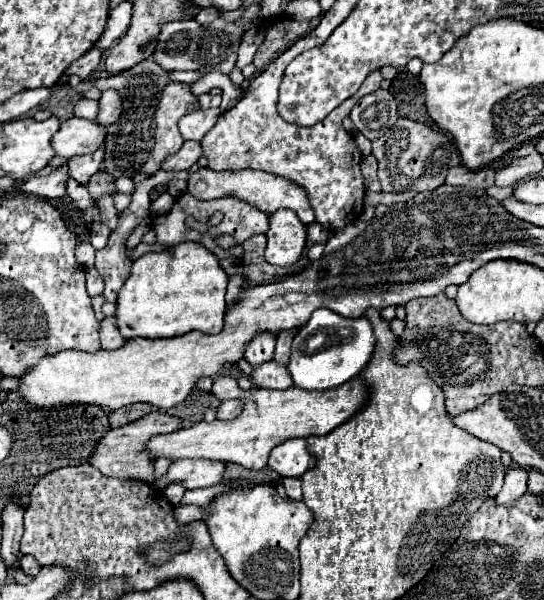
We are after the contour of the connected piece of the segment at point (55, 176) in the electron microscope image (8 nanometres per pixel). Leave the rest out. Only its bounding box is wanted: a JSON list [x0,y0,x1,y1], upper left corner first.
[19,166,67,200]

